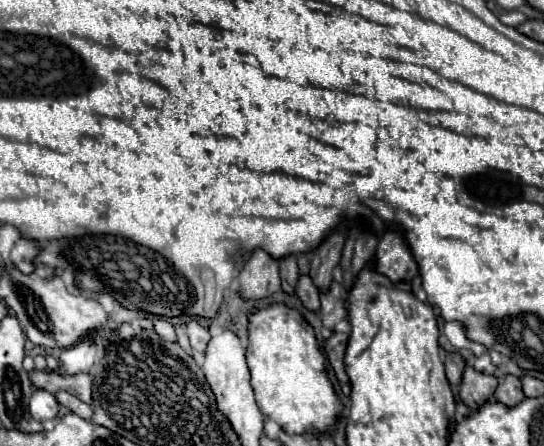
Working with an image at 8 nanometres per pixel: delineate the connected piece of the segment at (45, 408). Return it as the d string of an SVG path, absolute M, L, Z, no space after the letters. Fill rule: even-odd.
M35 389L33 395L31 395L29 411L31 411L31 417L37 419L37 421L55 419L57 411L59 411L59 403L57 403L53 393L49 393L45 389Z

